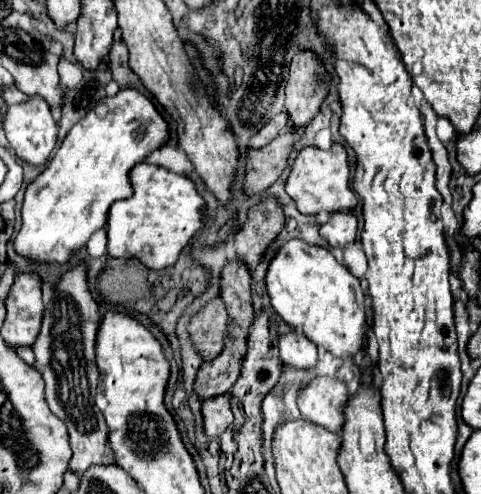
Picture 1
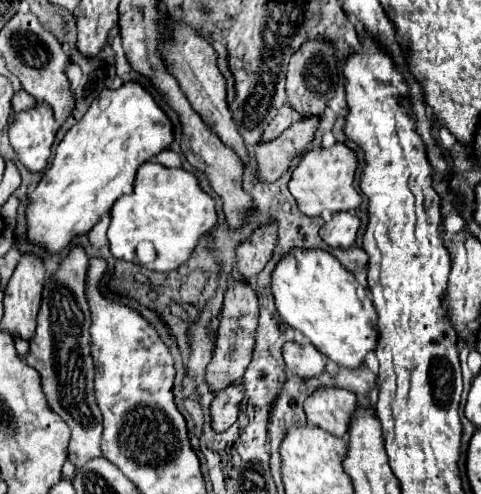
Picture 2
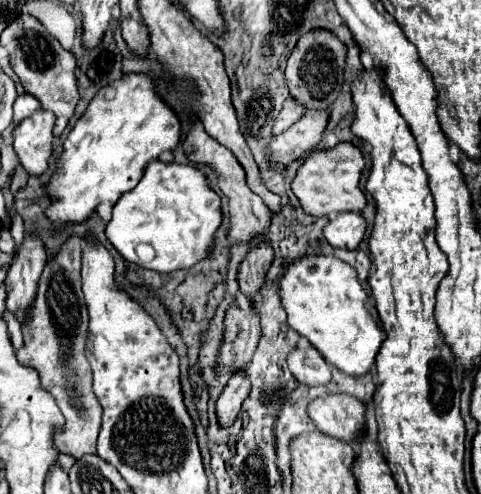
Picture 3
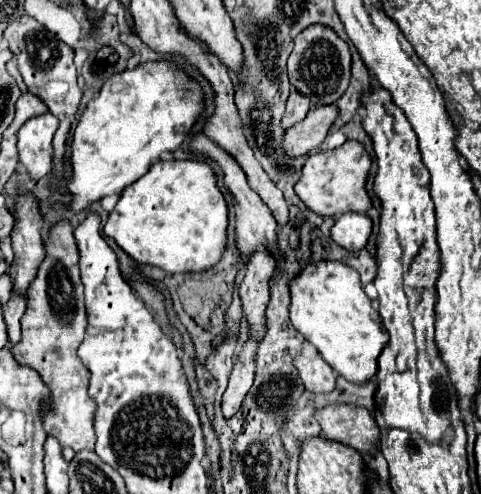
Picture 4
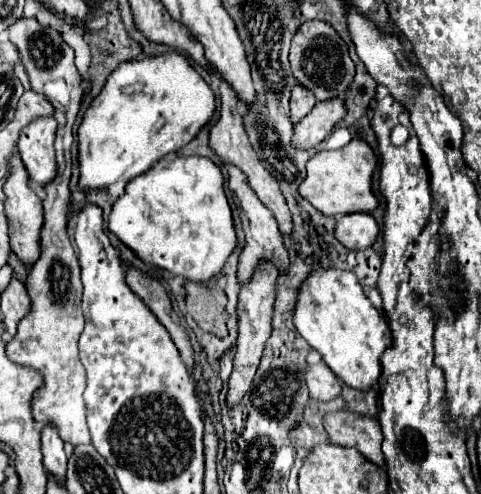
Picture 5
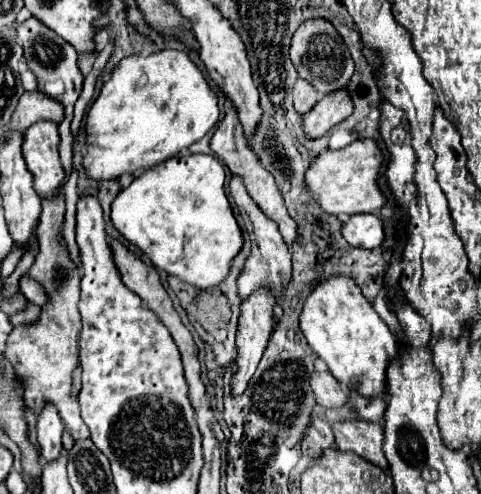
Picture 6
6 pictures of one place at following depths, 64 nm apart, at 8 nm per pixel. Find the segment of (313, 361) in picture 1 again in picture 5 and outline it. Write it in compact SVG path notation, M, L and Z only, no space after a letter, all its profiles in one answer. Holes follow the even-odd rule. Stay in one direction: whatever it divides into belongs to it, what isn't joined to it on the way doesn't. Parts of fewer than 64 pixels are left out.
M326 364L308 366L306 384L310 388L310 398L314 398L314 400L330 402L332 398L336 398L342 392L342 384L338 382L334 372Z

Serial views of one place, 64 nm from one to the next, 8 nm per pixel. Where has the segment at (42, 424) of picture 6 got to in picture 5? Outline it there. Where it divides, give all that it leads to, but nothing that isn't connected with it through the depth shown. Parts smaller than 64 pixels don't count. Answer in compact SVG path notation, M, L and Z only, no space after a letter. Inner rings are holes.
M46 424L40 428L40 442L42 442L42 454L44 454L44 468L58 478L64 478L66 474L66 454L62 438L58 436L56 426Z

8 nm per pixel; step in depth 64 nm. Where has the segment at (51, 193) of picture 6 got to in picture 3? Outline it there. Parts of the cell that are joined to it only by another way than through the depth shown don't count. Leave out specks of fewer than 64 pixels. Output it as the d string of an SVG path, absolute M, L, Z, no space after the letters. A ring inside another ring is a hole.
M38 110L32 118L22 120L14 128L14 150L20 164L30 176L42 176L52 156L52 128L56 116L48 110Z

